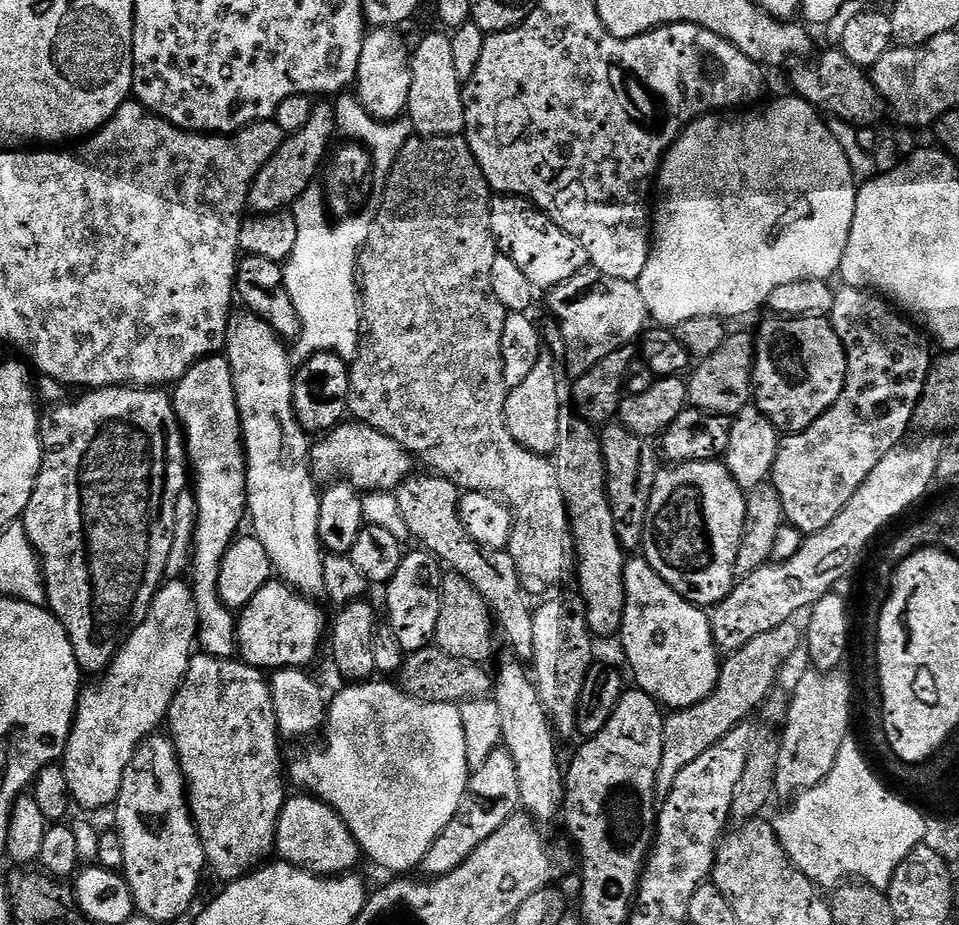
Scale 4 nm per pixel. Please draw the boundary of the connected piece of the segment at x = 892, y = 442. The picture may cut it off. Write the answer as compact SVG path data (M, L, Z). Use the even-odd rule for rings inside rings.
M847 286L837 287L834 291L834 310L830 319L834 330L838 334L838 338L842 342L844 352L848 356L848 369L844 379L844 389L842 394L838 394L838 402L834 402L834 406L830 410L823 412L806 430L793 432L781 439L770 477L770 483L778 490L778 498L782 498L782 510L784 511L785 521L791 527L803 532L805 537L818 534L818 530L826 530L826 526L830 526L830 522L834 522L834 518L838 518L838 514L842 514L842 510L846 510L846 502L850 502L850 498L854 498L854 494L858 494L858 486L862 486L862 482L866 482L866 478L870 478L874 466L878 466L878 462L882 462L882 458L886 458L886 454L890 454L890 450L901 447L903 440L900 439L907 434L908 428L911 429L913 427L912 415L922 398L928 371L930 371L934 363L934 355L932 356L931 350L928 349L929 341L922 335L921 329L911 319L901 315L883 296L875 292L862 288L849 288Z

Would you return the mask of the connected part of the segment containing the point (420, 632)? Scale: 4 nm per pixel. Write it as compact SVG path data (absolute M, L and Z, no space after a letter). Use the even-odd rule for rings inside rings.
M423 550L409 551L398 566L398 574L386 586L384 604L388 607L386 627L398 638L404 653L429 647L436 639L440 613L440 581L442 568L435 556Z

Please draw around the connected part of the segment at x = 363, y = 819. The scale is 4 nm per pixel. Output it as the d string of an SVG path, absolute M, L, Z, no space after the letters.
M352 682L344 688L336 697L331 697L328 706L328 718L324 721L322 737L324 736L324 745L321 748L312 748L309 752L304 752L297 758L293 764L290 764L290 780L297 784L297 789L311 794L323 804L330 805L337 814L346 822L346 826L352 834L361 853L368 856L380 868L392 872L388 874L408 874L413 870L419 869L420 863L426 858L430 846L446 830L446 826L454 818L458 806L464 797L464 791L468 789L468 777L470 769L468 759L466 758L466 736L462 731L462 714L459 707L455 704L427 704L421 700L415 700L413 696L408 696L395 683L380 682Z

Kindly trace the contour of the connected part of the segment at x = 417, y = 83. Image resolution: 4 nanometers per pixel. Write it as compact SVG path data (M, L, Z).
M447 31L432 32L421 38L411 49L412 77L406 119L412 123L413 133L426 136L459 136L464 130L464 89L458 74L454 70L454 57Z

